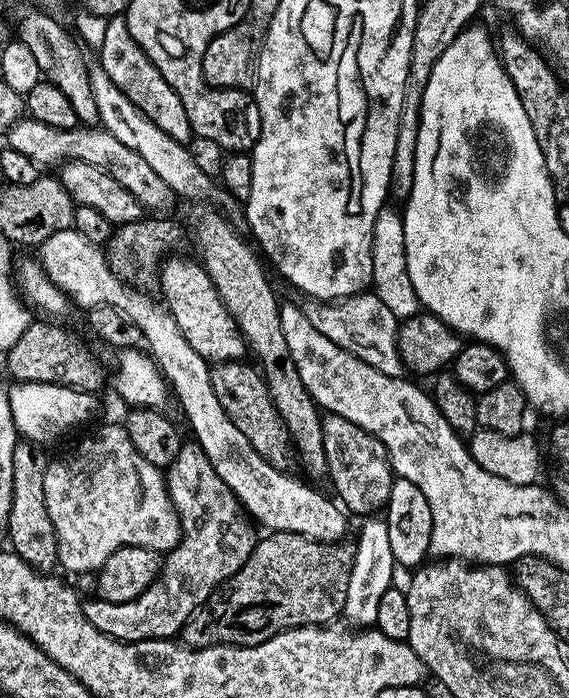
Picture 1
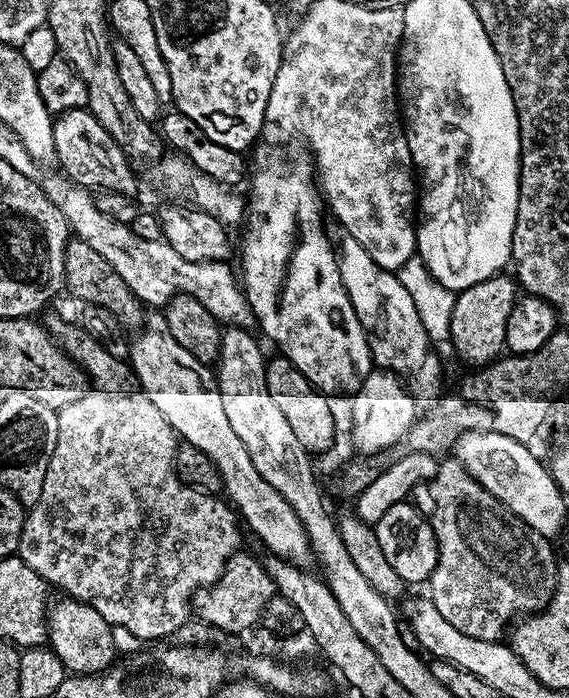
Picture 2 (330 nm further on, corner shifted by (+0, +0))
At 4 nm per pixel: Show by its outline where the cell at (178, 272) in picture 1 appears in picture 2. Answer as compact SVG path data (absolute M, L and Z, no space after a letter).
M87 108L59 113L53 119L52 130L55 161L60 164L59 171L71 180L73 185L89 190L117 192L131 197L137 195L136 172L132 169L133 161L129 153L121 148L119 142L105 130L102 122L98 122L98 118L94 118L94 114Z

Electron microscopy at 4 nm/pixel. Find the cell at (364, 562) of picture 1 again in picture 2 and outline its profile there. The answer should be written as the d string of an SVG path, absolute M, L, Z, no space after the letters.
M374 368L359 390L353 393L350 403L352 406L352 444L359 451L359 455L372 458L381 455L380 452L407 439L418 419L416 412L417 399L408 391L399 376L384 369Z

